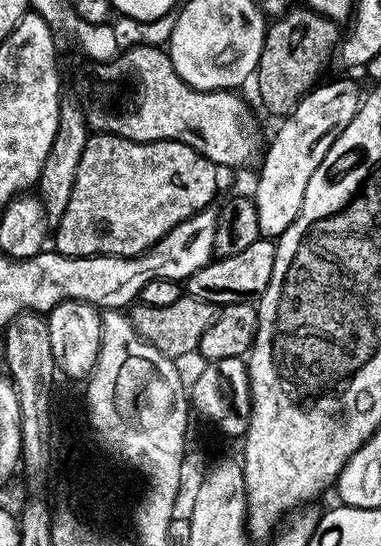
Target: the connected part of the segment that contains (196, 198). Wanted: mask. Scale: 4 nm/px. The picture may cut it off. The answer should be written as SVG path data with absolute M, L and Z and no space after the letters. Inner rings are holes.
M107 134L89 135L86 142L86 150L82 150L82 162L78 162L78 174L74 178L74 190L70 194L70 206L66 206L66 214L62 218L59 228L55 229L55 251L64 256L140 256L147 252L163 238L178 222L189 220L195 212L209 207L216 196L216 172L217 165L210 163L202 154L198 154L190 146L186 146L177 140L151 140L143 144L137 140L127 140L121 136L109 136Z

